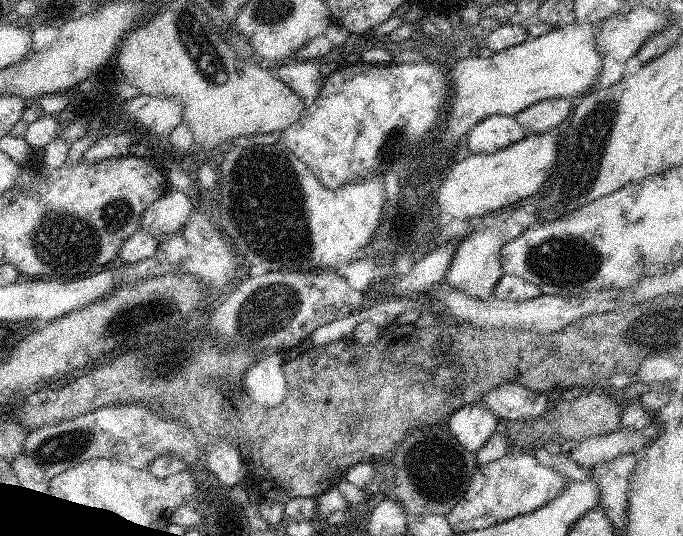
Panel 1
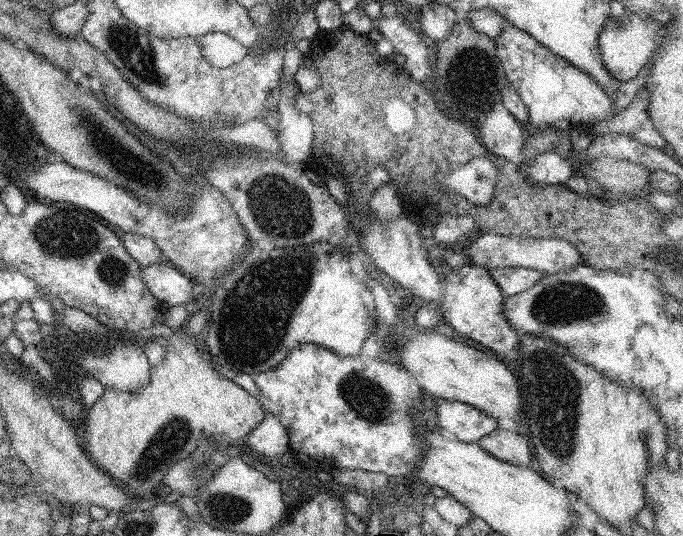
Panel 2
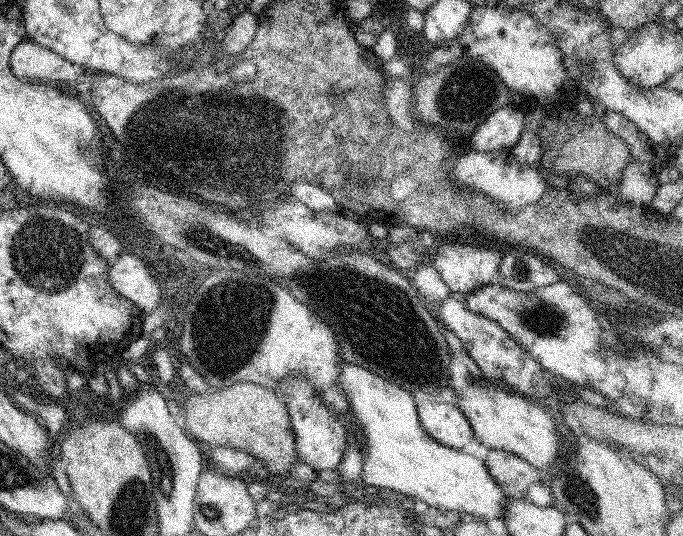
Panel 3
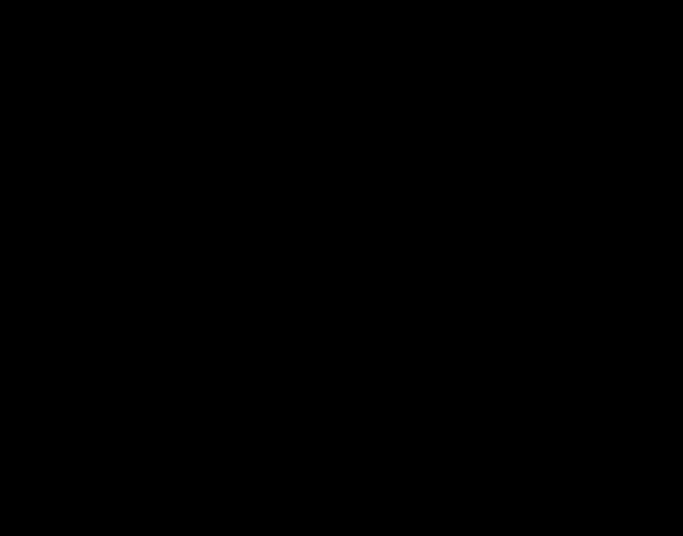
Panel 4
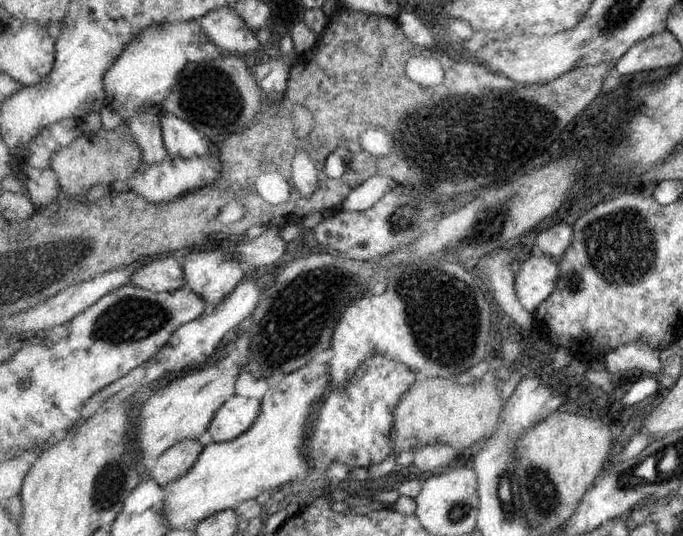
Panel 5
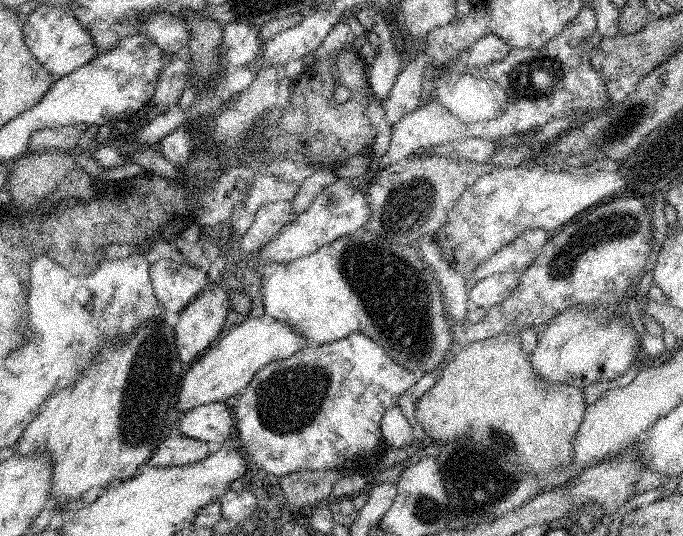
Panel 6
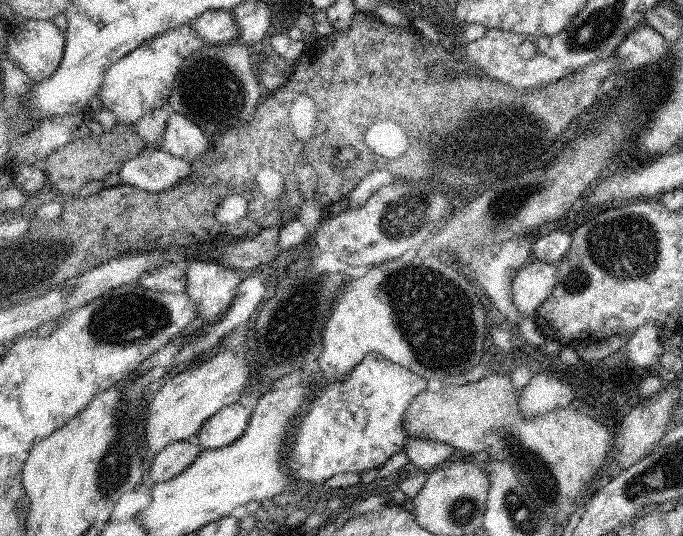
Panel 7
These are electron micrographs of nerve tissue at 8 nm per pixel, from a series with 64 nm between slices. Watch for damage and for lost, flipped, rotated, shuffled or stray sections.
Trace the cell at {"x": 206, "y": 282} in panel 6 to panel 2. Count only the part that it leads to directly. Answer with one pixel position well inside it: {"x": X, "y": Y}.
{"x": 515, "y": 280}

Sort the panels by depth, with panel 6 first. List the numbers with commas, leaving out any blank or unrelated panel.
6, 2, 1, 7, 5, 3

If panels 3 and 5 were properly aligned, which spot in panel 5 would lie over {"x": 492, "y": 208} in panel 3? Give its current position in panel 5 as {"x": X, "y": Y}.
{"x": 190, "y": 210}

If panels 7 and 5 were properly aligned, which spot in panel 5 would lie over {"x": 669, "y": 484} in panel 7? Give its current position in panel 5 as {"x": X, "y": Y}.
{"x": 661, "y": 476}

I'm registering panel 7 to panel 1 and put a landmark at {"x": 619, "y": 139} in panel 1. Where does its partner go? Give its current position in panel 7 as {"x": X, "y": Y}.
{"x": 94, "y": 448}

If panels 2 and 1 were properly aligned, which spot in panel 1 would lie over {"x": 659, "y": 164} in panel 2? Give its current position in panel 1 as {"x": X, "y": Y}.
{"x": 636, "y": 433}

